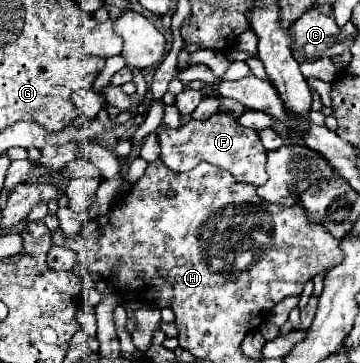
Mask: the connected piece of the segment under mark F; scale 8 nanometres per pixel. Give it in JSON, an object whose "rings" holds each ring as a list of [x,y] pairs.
{"rings":[[[217,113],[205,121],[189,121],[187,125],[177,127],[177,129],[159,125],[157,137],[159,137],[159,147],[161,147],[159,159],[171,171],[189,171],[197,163],[207,161],[211,165],[227,169],[235,177],[235,181],[251,183],[255,187],[259,187],[267,181],[267,173],[265,173],[267,149],[263,149],[257,131],[231,121],[227,115]]]}

